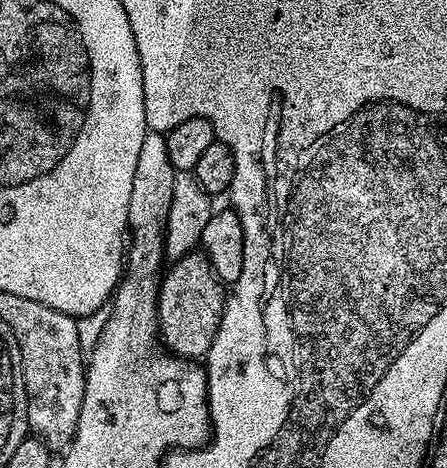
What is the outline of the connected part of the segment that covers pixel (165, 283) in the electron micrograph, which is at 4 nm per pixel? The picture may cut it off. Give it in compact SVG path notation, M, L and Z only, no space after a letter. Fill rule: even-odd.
M204 253L184 254L176 259L164 271L157 288L157 328L165 349L181 358L204 359L215 332L219 332L226 297L226 287Z

